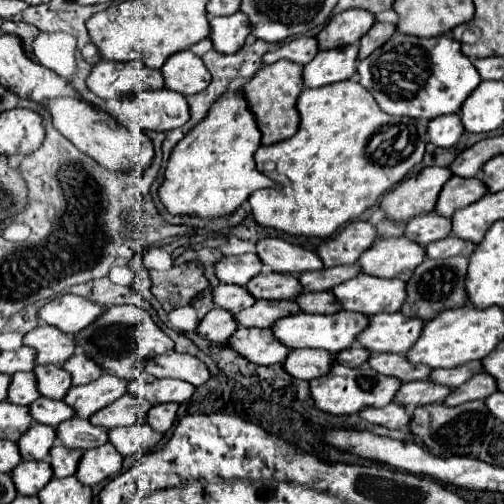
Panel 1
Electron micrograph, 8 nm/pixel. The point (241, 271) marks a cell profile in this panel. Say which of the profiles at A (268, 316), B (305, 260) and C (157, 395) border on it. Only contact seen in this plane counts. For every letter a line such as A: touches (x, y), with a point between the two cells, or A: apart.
A: apart
B: touches (260, 259)
C: apart

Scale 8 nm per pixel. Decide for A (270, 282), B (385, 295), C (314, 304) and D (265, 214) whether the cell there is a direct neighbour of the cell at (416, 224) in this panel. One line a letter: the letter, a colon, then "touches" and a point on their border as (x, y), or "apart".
A: apart
B: apart
C: apart
D: apart

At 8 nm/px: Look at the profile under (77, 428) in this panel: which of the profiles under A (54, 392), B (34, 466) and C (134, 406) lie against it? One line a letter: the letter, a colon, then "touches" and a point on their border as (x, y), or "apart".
A: apart
B: apart
C: touches (98, 425)

